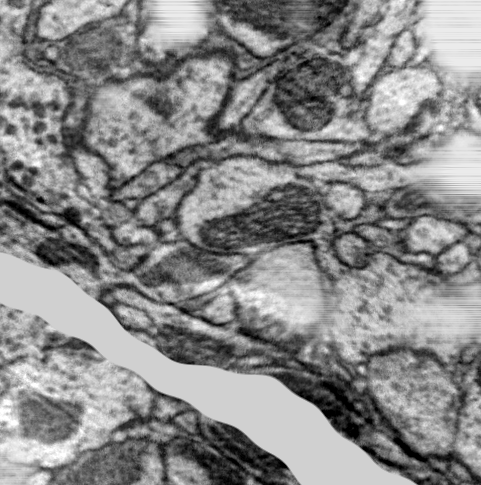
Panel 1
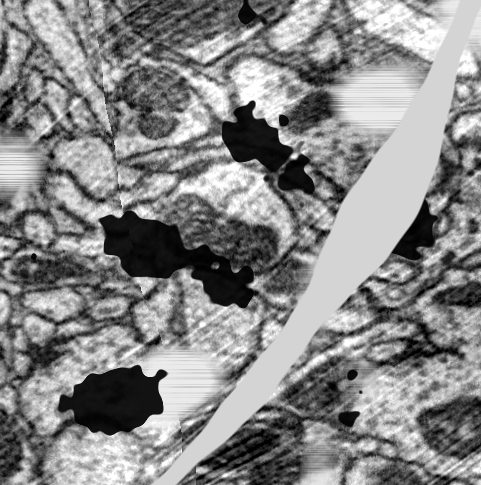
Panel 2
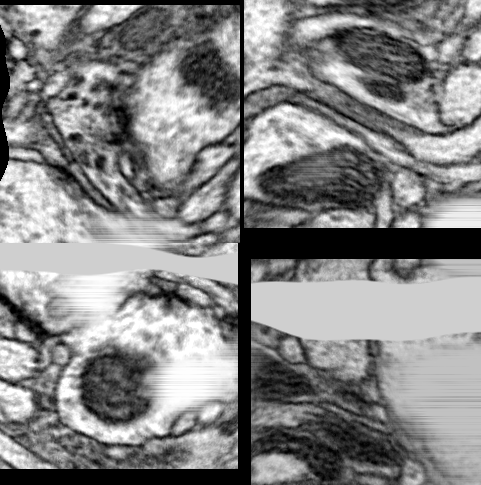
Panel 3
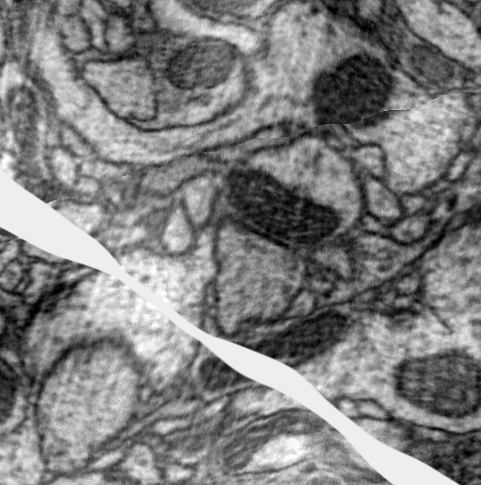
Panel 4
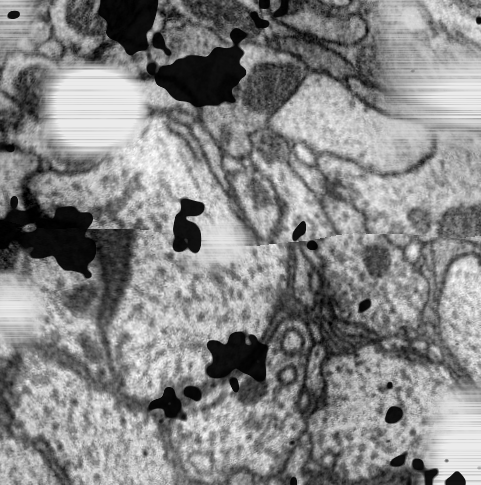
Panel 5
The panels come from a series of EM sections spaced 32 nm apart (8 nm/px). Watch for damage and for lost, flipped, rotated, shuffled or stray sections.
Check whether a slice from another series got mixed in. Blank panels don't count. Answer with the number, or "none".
5

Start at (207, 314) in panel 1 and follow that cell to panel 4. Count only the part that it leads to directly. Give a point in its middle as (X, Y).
(303, 302)

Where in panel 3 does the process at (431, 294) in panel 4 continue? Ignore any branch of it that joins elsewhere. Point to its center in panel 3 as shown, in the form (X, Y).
(33, 215)

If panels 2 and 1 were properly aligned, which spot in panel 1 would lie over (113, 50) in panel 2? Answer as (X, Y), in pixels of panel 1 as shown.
(356, 34)

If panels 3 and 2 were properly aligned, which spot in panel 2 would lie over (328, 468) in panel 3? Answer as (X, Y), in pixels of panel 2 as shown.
(267, 483)

